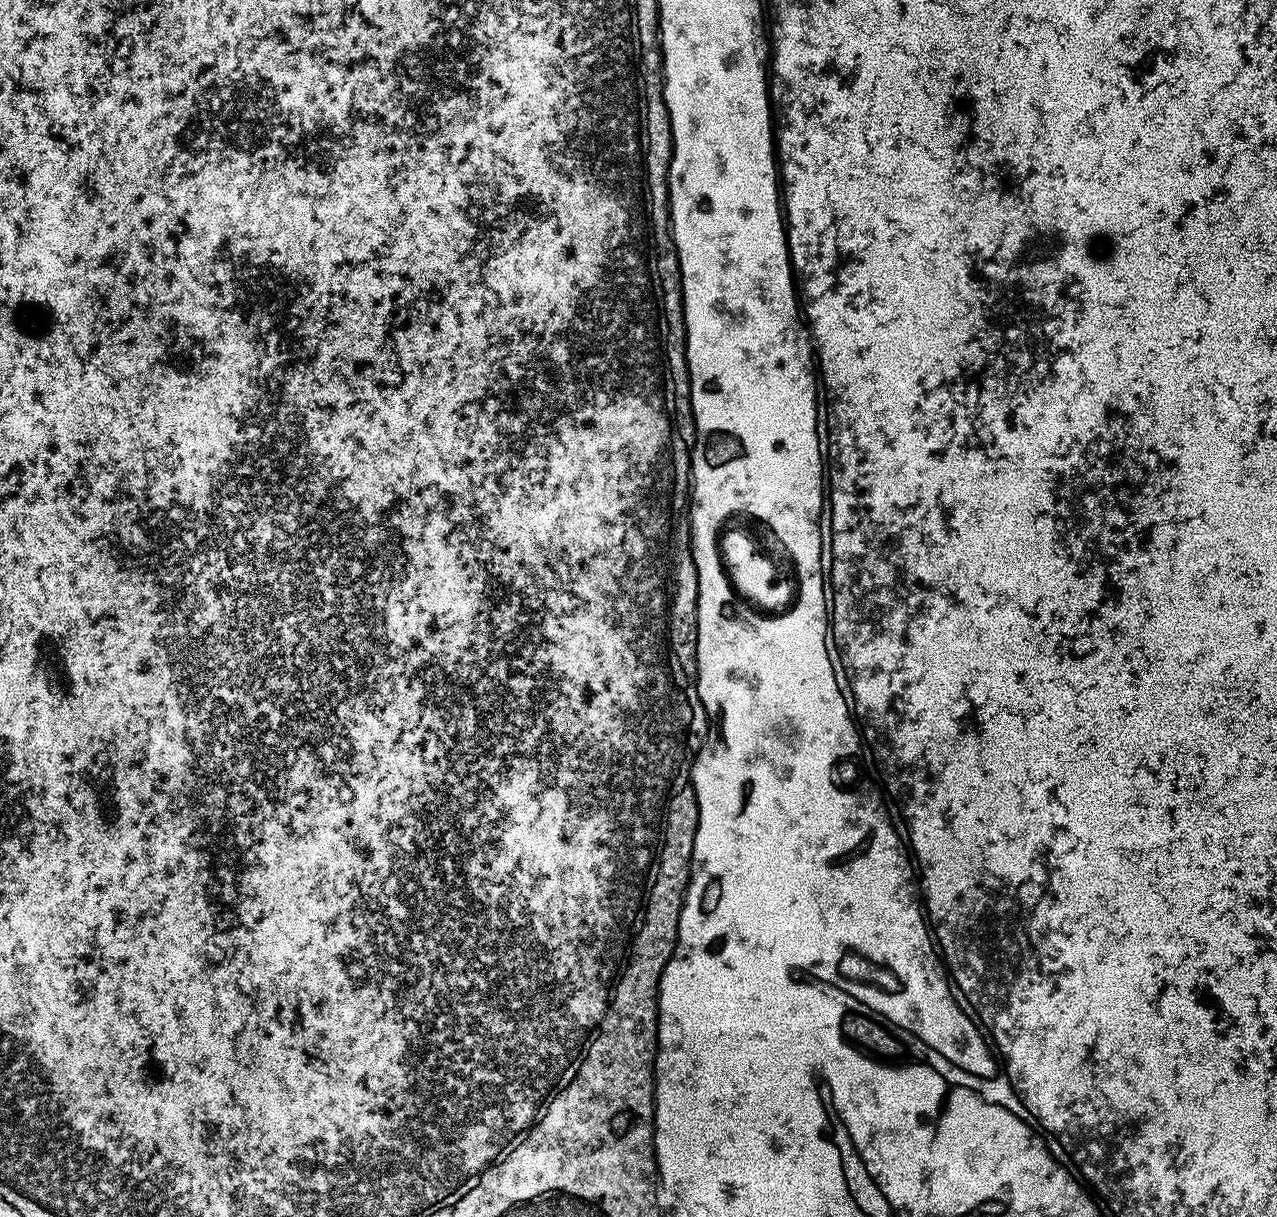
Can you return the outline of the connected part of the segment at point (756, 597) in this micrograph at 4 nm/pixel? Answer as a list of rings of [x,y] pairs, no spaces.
[[[733,514],[731,521],[720,529],[718,566],[722,566],[722,581],[728,588],[729,599],[738,602],[741,611],[750,614],[756,624],[779,621],[784,612],[803,597],[804,576],[792,564],[792,552],[768,558],[768,552],[778,546],[782,536],[773,528],[773,519]]]

